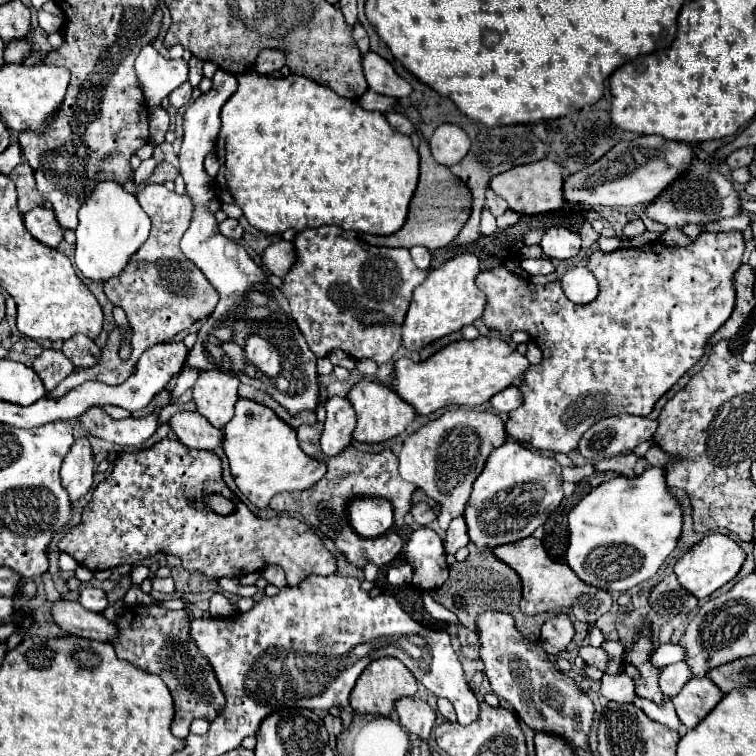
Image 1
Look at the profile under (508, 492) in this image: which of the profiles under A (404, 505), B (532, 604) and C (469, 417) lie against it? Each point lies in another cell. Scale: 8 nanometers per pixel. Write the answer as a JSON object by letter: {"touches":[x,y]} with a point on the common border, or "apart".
{"A":"apart","B":{"touches":[512,542]},"C":{"touches":[480,474]}}

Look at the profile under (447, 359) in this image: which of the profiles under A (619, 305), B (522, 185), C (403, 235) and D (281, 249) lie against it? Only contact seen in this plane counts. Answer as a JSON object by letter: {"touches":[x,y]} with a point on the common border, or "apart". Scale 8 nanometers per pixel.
{"A":{"touches":[499,336]},"B":"apart","C":"apart","D":"apart"}

